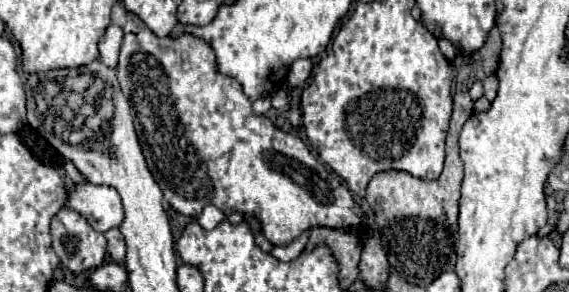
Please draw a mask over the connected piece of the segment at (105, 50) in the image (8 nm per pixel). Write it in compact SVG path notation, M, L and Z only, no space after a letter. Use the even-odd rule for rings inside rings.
M109 26L103 34L103 38L99 40L99 60L107 66L117 66L117 58L119 58L119 48L121 48L121 40L123 40L123 30L119 26Z

